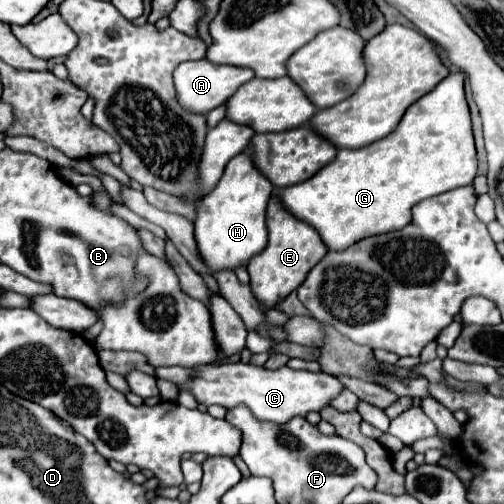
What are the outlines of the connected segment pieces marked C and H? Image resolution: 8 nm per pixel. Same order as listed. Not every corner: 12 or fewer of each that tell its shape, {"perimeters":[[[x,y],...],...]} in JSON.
{"perimeters":[[[252,363],[190,367],[198,403],[248,405],[258,421],[320,411],[328,373]],[[248,149],[230,159],[194,219],[210,271],[264,251],[272,183]]]}

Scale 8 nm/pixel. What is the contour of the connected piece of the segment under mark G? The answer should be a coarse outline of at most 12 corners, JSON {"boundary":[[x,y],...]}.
{"boundary":[[464,75],[272,195],[332,251],[470,185]]}

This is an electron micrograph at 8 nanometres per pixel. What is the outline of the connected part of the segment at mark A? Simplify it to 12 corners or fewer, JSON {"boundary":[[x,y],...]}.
{"boundary":[[184,61],[174,89],[188,113],[220,107],[254,73]]}

